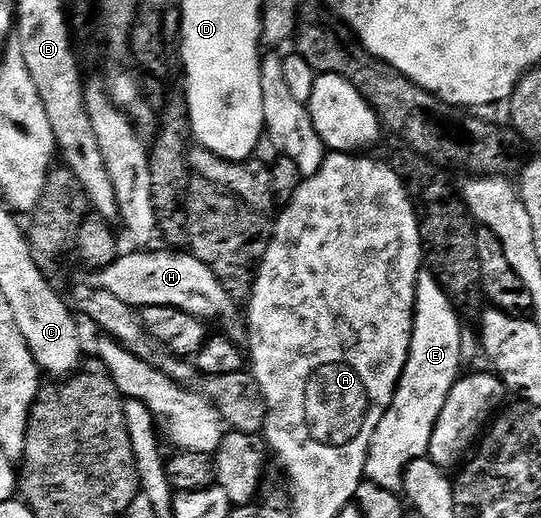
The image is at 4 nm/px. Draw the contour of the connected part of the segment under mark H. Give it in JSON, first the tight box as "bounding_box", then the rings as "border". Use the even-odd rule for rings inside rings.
{"bounding_box":[96,250,246,342],"border":[[[185,250],[133,251],[135,252],[129,252],[126,256],[125,253],[118,255],[117,260],[111,262],[111,266],[100,269],[96,273],[96,287],[115,294],[115,298],[138,310],[151,306],[171,306],[206,322],[221,320],[229,323],[226,333],[237,342],[246,337],[246,327],[242,323],[239,325],[234,322],[239,314],[238,303],[201,259]]]}

